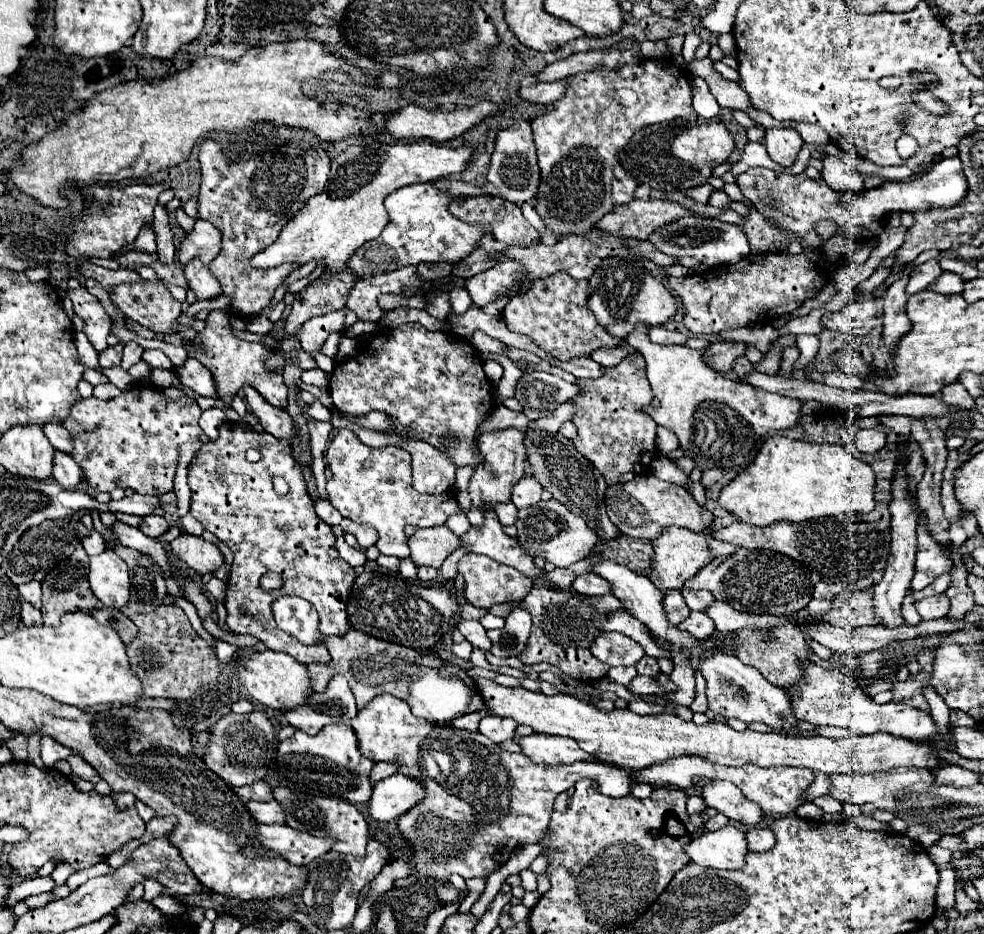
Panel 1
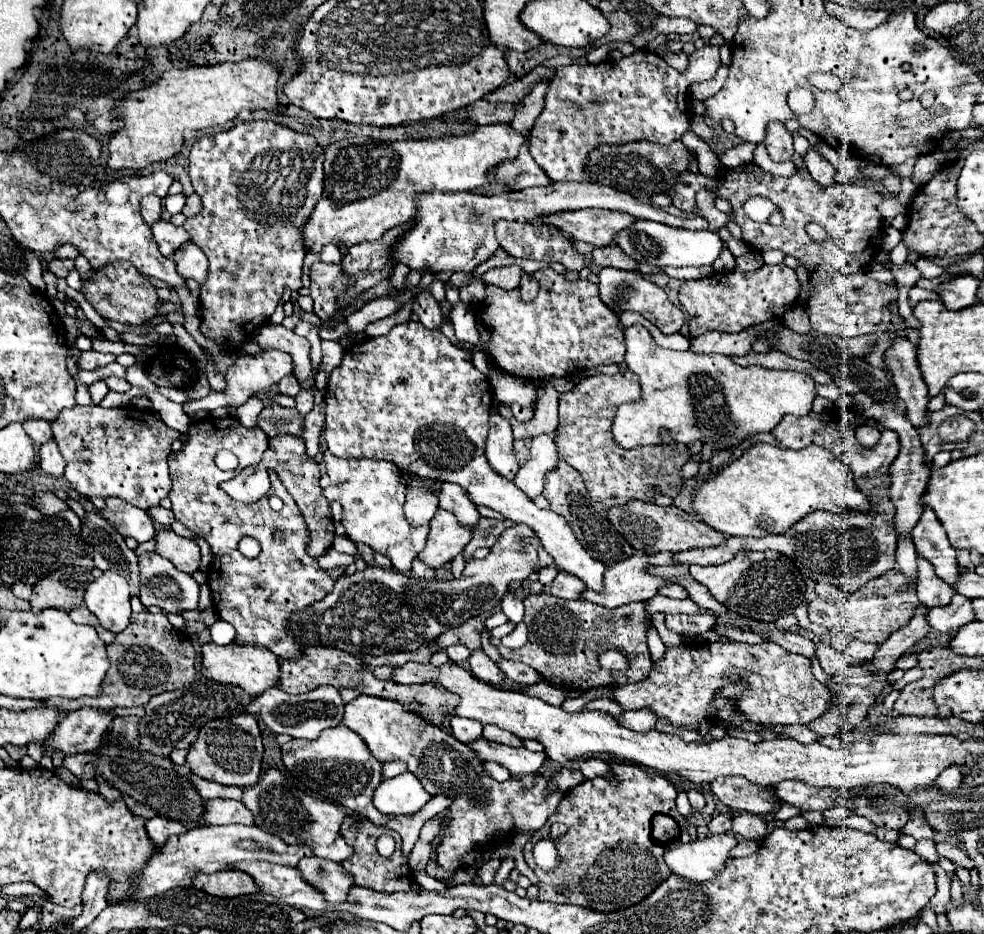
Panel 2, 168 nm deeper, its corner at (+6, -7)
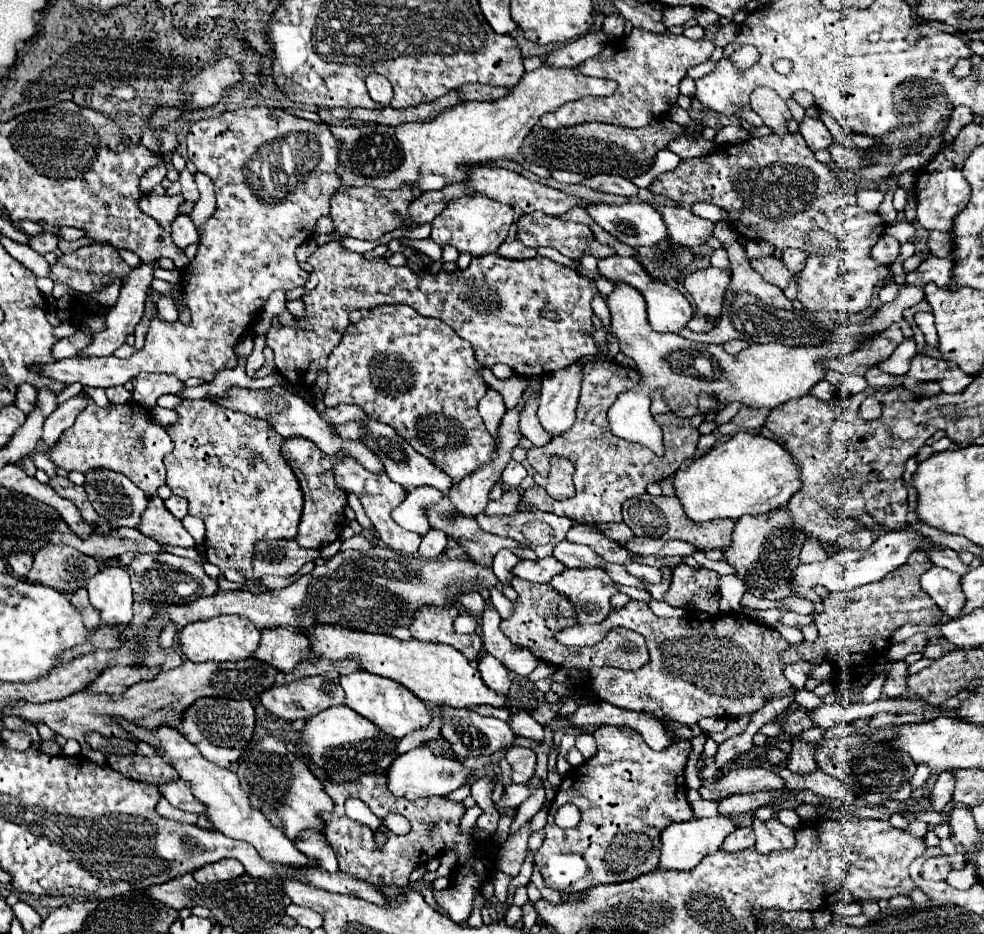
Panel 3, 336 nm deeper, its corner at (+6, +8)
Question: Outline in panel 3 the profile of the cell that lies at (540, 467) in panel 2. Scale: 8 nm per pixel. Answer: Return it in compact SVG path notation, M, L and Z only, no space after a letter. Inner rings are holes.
M576 363L542 377L538 419L546 433L560 435L574 423L580 381L582 367Z

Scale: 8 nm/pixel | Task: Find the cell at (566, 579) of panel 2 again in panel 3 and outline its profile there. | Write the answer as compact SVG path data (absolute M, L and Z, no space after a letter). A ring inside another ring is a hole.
M546 557L546 559L538 559L538 561L520 561L516 565L516 569L512 571L516 577L526 579L526 581L534 581L534 583L550 583L554 575L560 575L566 567L554 559L554 557Z

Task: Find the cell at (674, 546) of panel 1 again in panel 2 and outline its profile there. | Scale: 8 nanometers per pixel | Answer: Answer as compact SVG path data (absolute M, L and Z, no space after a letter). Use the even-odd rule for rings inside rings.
M634 554L622 562L616 562L604 572L602 592L592 592L590 588L586 588L580 598L604 608L616 608L628 602L646 602L648 598L658 594L660 586L668 584L666 580L648 574L646 568L646 554Z

